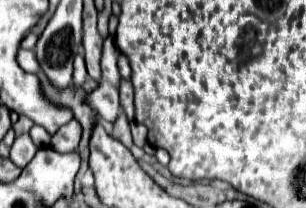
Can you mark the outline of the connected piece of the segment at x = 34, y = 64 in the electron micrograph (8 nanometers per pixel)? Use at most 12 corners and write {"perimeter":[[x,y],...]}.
{"perimeter":[[20,49],[20,65],[30,73],[40,71],[32,49]]}

